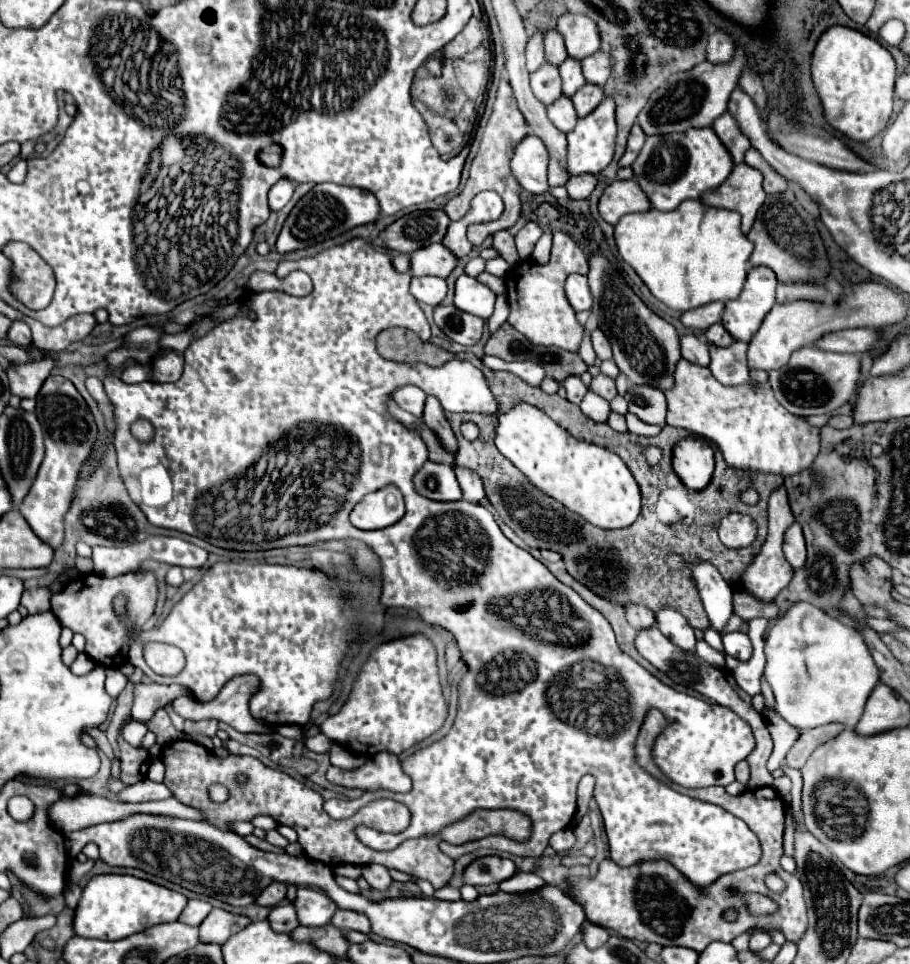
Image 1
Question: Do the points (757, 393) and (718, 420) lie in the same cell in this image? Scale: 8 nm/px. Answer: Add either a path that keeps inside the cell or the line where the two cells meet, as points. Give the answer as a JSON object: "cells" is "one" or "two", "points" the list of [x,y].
{"cells":"one","points":[[749,430],[719,429]]}

